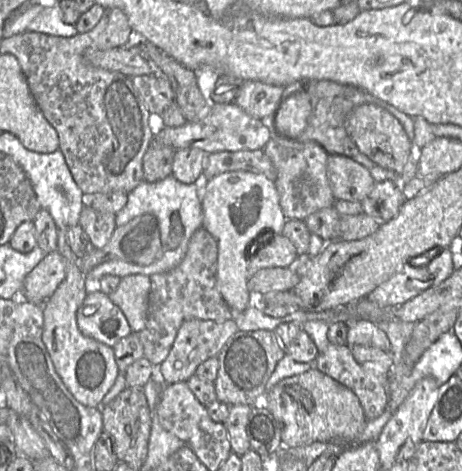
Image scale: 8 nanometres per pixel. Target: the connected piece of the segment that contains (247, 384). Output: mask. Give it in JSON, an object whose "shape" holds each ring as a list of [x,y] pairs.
{"shape":[[[254,330],[234,333],[217,355],[218,373],[214,381],[217,400],[231,405],[254,406],[263,402],[266,383],[277,363],[287,354],[274,331]]]}

